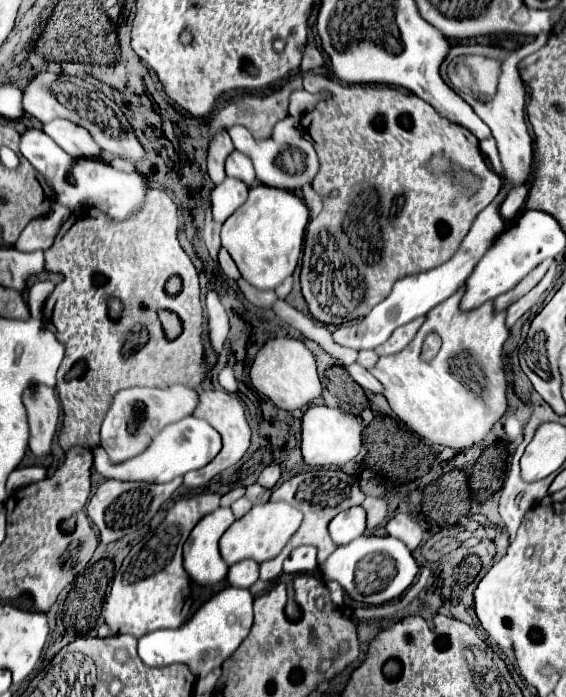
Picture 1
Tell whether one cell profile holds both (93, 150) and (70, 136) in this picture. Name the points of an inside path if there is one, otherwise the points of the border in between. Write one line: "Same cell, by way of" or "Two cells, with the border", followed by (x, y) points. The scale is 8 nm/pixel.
Same cell, by way of (82, 144)

